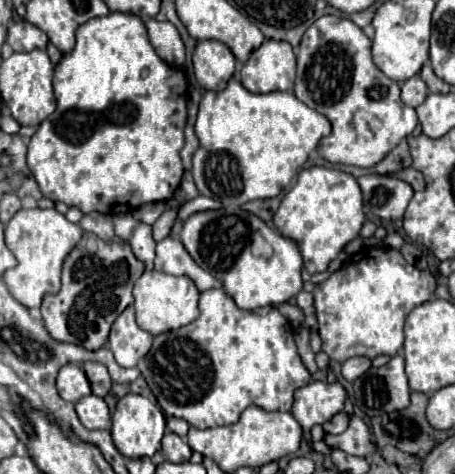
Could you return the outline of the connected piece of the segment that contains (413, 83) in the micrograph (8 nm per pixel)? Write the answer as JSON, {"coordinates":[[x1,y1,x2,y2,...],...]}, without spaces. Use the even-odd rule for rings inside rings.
{"coordinates":[[414,75,412,79,402,83,402,101,406,105,418,107,418,105,424,103,426,97,428,97,428,87,426,87,426,83,418,75]]}

